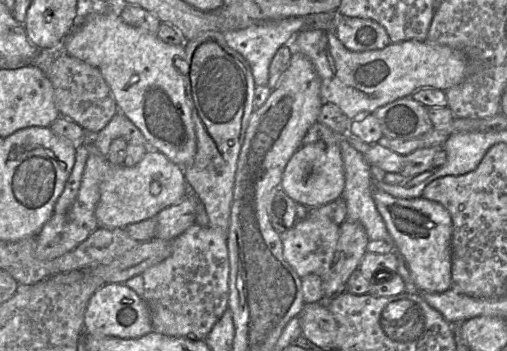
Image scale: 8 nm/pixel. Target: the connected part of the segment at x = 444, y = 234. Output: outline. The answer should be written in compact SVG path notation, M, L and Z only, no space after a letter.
M375 188L372 190L372 198L388 232L409 266L414 284L430 293L450 289L452 219L444 206L423 197L396 198Z

